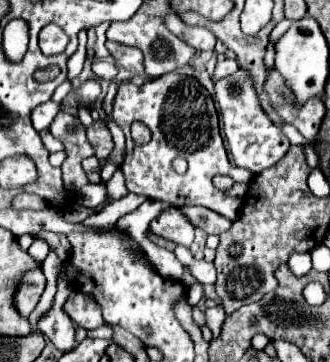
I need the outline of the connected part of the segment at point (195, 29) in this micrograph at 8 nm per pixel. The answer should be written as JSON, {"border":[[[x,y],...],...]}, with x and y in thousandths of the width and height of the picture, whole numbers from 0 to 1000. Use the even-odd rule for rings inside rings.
{"border":[[[509,44],[503,72],[515,77],[515,88],[527,88],[545,110],[576,122],[582,133],[594,133],[594,138],[648,138],[655,99],[636,83],[606,77],[606,72],[570,72],[539,44]]]}

